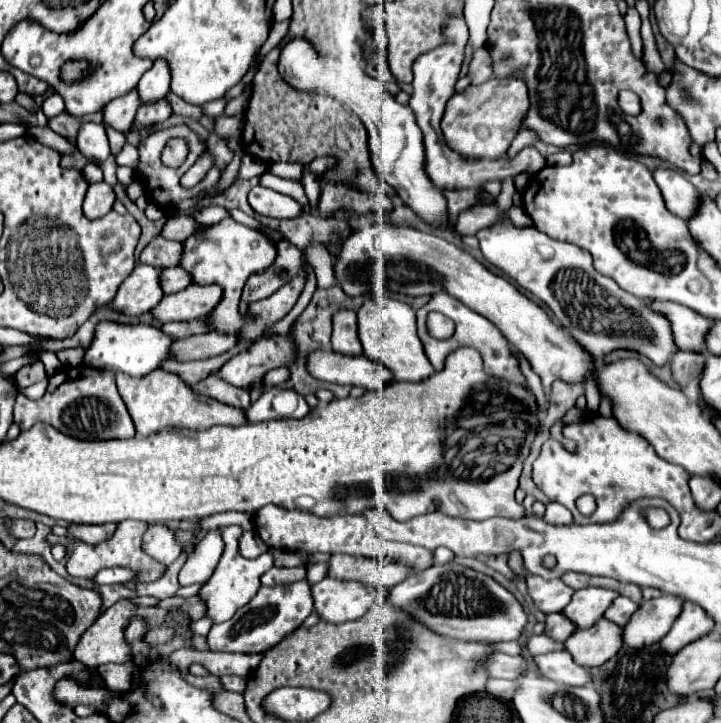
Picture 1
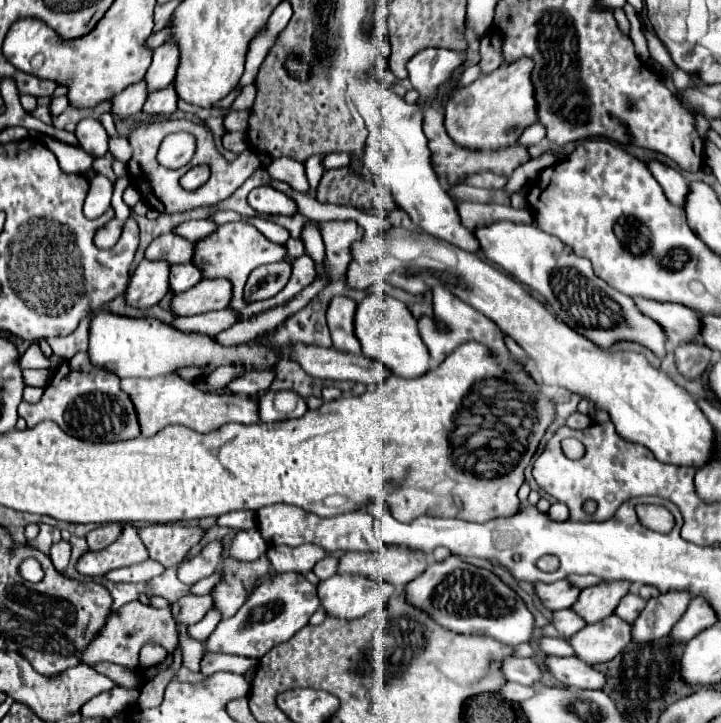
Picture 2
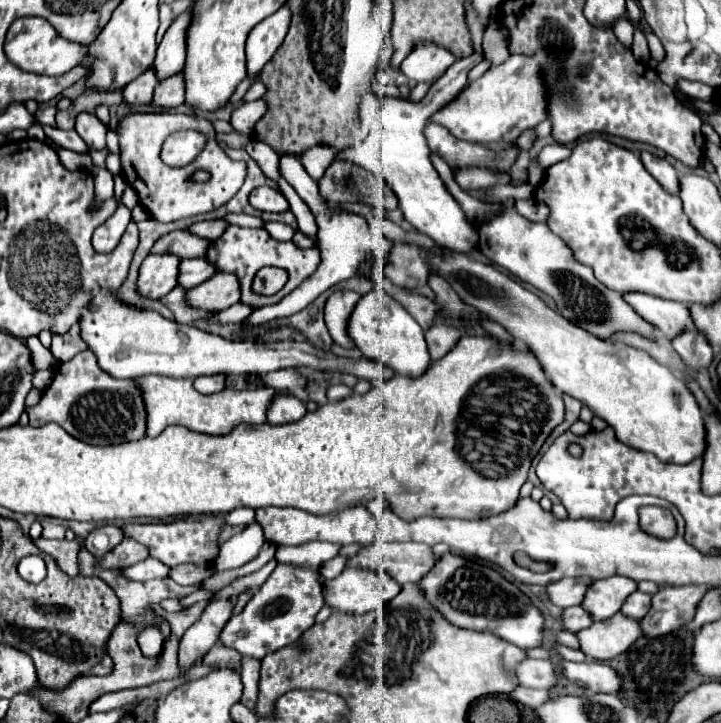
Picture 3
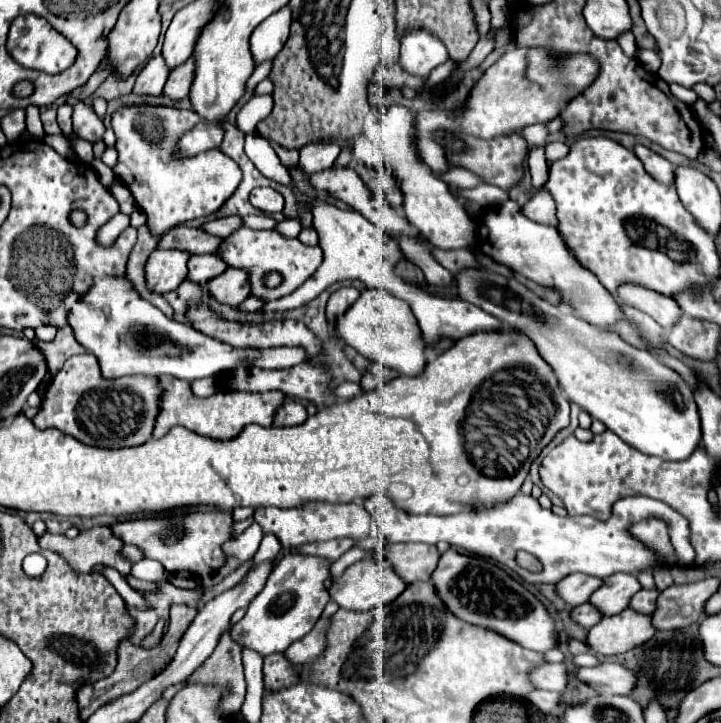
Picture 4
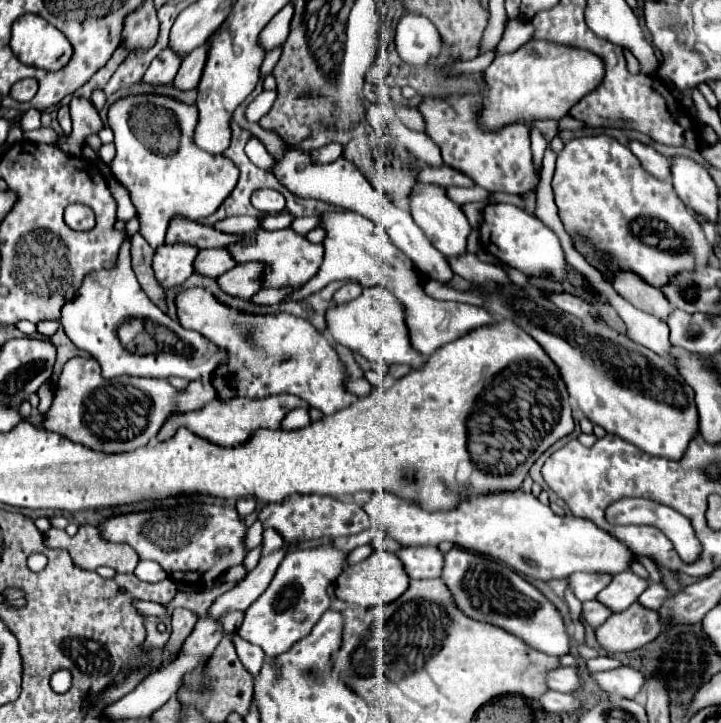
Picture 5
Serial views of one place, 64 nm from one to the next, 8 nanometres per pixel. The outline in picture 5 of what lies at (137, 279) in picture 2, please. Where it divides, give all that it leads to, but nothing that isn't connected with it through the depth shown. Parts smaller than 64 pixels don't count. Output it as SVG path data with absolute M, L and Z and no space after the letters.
M174 244L174 246L162 246L154 252L152 258L152 270L158 280L158 284L166 288L176 288L186 282L188 276L192 276L194 268L192 262L196 258L198 250L188 244Z

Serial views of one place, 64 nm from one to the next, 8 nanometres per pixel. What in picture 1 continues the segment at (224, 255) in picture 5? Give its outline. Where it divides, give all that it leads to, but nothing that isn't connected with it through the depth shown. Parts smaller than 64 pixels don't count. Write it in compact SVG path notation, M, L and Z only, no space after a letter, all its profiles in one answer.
M180 266L162 270L162 290L164 290L164 294L180 292L180 290L184 290L188 284L190 284L190 276L188 276L188 272L182 270Z

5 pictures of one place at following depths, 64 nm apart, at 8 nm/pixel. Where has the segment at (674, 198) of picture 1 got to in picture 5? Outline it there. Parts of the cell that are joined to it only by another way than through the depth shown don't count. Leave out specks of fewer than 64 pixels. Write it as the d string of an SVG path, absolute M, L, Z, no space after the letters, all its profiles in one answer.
M632 140L630 142L630 150L632 154L640 160L642 168L652 174L654 178L660 178L660 180L668 180L670 178L670 160L664 158L662 154L658 154L652 146L646 146L638 140Z

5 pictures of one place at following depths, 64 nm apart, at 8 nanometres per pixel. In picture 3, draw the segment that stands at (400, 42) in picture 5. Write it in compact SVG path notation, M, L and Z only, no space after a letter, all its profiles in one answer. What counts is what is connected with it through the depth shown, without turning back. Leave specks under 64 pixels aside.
M414 46L414 50L402 62L402 74L414 82L436 82L456 56L440 46Z

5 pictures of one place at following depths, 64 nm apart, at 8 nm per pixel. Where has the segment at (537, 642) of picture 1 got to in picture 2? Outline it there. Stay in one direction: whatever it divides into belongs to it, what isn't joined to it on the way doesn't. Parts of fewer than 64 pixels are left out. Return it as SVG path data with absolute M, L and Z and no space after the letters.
M542 636L538 640L538 650L542 654L556 654L556 656L574 656L574 650L570 648L570 644L562 638L550 638L550 636Z

